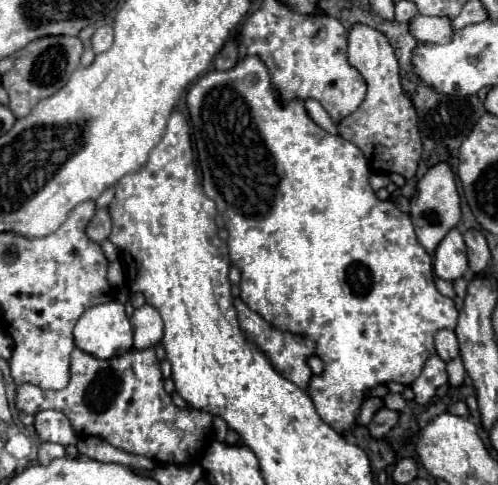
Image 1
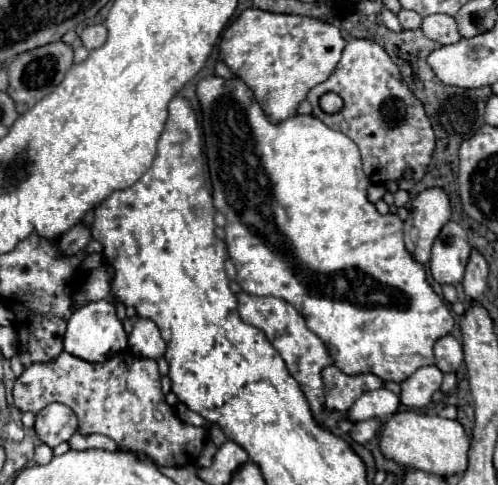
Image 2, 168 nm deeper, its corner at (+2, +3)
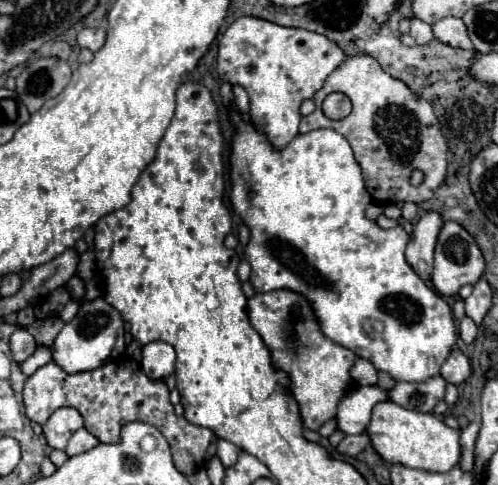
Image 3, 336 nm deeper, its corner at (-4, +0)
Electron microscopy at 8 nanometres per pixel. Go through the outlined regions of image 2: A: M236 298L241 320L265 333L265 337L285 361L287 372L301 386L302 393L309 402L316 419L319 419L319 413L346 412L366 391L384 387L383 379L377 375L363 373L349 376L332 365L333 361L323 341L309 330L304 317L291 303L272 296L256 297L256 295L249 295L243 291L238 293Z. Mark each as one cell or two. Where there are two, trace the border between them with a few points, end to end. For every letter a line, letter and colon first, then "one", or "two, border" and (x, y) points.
A: two, border (331, 364), (328, 364), (320, 372), (323, 383), (323, 409), (325, 412)

